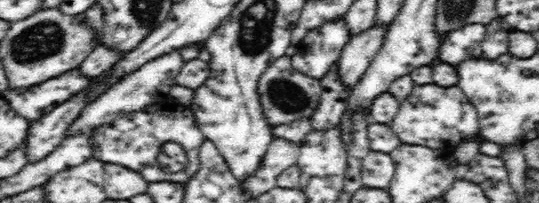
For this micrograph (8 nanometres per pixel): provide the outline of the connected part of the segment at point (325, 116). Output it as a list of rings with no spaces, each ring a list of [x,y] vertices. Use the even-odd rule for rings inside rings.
[[[337,62],[332,64],[328,74],[320,80],[323,91],[318,106],[311,116],[311,130],[330,130],[339,126],[347,109],[347,98],[351,87],[342,84],[337,76]]]

